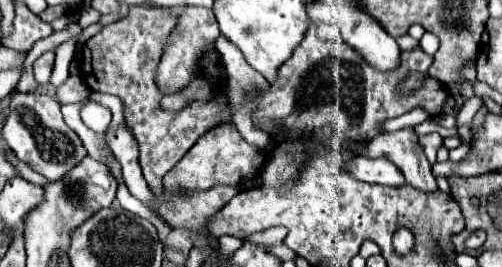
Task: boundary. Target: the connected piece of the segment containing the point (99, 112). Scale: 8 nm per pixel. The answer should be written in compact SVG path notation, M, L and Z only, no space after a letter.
M87 100L83 106L81 106L81 118L83 122L95 130L95 132L105 132L109 122L111 122L111 110L105 108L103 104L99 102L93 102L93 100Z

